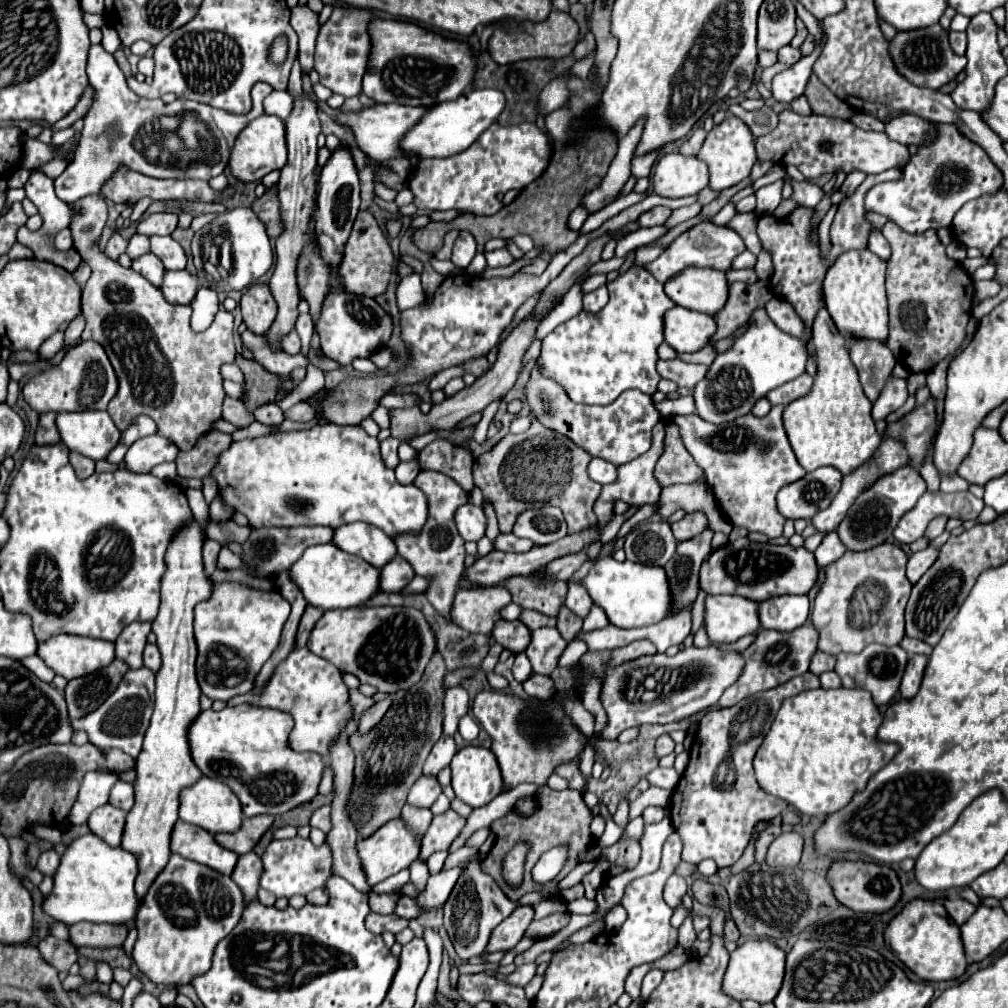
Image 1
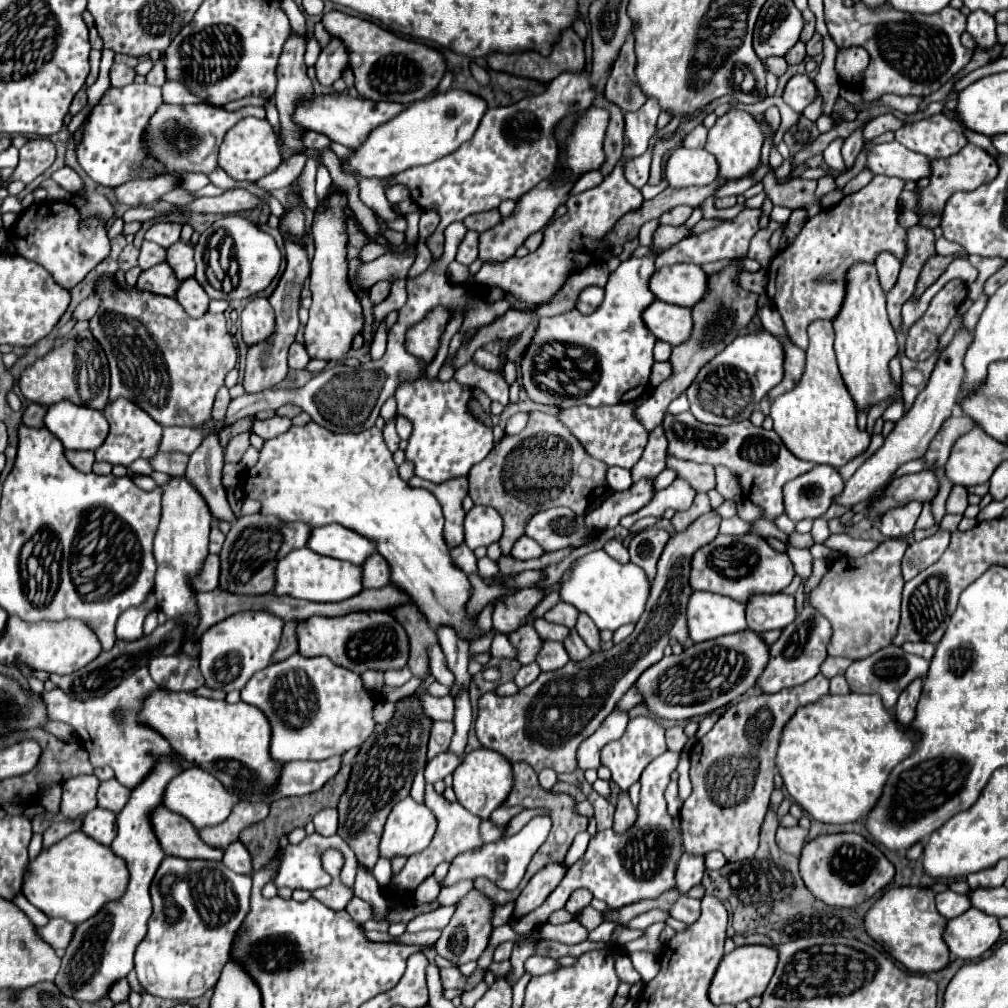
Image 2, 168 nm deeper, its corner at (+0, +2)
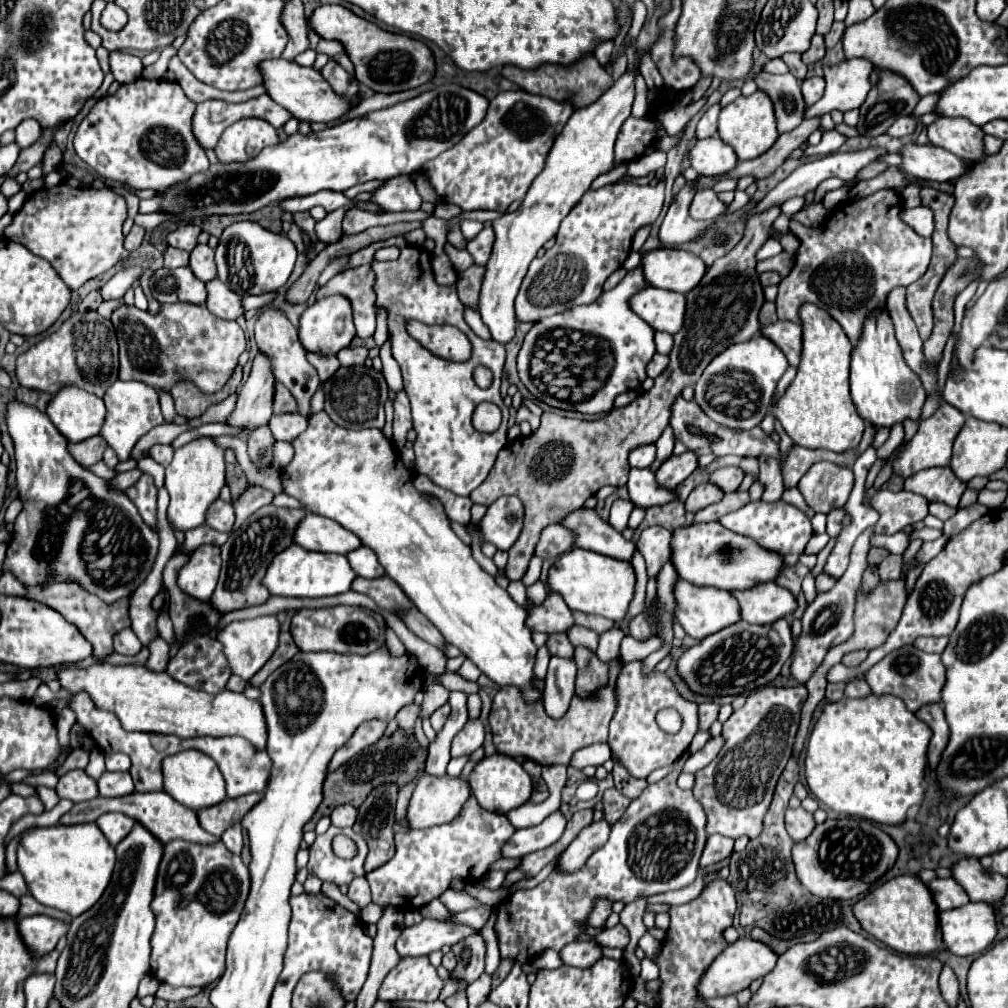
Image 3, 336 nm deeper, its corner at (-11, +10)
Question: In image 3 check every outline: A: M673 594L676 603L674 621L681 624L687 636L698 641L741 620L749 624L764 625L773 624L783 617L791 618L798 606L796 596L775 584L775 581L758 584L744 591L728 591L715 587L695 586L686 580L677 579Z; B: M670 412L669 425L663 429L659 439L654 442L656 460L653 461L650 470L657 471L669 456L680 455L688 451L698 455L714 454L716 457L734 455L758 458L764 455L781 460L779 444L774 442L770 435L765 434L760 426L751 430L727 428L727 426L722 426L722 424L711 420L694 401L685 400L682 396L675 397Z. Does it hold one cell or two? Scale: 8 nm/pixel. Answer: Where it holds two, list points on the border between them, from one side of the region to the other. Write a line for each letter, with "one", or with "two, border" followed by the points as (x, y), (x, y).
A: two, border (730, 591), (729, 593), (736, 600), (739, 607), (741, 619)
B: two, border (669, 424), (673, 432), (673, 454)

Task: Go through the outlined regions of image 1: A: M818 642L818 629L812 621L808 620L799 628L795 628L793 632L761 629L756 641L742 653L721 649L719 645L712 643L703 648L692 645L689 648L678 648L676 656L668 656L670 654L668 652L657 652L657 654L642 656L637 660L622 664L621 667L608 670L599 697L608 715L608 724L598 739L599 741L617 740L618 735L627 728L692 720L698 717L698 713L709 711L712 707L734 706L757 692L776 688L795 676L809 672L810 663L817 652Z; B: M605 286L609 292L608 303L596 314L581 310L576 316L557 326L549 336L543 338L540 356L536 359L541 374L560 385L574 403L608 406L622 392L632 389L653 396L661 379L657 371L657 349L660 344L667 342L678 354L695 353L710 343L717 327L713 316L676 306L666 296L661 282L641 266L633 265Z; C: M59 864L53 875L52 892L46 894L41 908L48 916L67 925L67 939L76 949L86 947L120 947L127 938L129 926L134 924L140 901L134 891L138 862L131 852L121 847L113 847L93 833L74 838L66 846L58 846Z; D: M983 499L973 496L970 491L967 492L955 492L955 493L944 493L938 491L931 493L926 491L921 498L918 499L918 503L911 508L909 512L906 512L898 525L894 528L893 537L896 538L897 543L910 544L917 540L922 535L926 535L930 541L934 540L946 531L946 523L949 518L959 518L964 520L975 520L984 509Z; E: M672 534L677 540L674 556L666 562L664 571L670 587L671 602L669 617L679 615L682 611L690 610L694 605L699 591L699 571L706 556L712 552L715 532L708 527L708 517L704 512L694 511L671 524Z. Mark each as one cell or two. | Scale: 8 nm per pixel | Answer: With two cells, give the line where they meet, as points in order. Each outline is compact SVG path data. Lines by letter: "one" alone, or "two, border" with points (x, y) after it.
A: two, border (742, 653), (744, 658), (742, 671), (737, 679), (720, 696), (716, 704), (717, 706)
B: two, border (675, 306), (670, 307), (662, 315), (662, 334), (664, 340)
C: two, border (67, 926), (77, 921), (126, 924), (128, 926)
D: two, border (949, 517), (945, 514), (937, 515), (925, 528), (925, 534)
E: two, border (707, 527), (704, 527), (696, 535), (677, 542)

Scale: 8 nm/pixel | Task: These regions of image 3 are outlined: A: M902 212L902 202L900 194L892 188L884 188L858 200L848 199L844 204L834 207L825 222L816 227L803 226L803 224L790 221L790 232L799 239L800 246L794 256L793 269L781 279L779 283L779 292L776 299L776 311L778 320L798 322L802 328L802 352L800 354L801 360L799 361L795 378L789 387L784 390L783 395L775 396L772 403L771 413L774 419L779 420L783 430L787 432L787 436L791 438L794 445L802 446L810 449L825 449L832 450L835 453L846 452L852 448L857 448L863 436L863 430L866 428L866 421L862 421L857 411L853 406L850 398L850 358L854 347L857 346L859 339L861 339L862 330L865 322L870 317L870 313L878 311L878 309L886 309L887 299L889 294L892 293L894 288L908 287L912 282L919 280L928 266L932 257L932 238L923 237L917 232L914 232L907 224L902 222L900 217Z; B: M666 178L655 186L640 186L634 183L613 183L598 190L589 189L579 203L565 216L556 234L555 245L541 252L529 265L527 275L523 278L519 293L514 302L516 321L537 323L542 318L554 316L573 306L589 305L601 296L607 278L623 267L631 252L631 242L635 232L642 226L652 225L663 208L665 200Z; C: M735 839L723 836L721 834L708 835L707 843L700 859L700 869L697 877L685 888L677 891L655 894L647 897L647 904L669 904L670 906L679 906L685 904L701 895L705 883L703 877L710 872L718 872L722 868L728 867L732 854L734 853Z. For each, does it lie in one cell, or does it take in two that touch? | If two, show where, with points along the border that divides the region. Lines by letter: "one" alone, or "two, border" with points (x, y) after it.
A: two, border (800, 322), (798, 310), (805, 302), (818, 305), (840, 326), (853, 347)
B: one
C: two, border (732, 853), (719, 861), (700, 867)

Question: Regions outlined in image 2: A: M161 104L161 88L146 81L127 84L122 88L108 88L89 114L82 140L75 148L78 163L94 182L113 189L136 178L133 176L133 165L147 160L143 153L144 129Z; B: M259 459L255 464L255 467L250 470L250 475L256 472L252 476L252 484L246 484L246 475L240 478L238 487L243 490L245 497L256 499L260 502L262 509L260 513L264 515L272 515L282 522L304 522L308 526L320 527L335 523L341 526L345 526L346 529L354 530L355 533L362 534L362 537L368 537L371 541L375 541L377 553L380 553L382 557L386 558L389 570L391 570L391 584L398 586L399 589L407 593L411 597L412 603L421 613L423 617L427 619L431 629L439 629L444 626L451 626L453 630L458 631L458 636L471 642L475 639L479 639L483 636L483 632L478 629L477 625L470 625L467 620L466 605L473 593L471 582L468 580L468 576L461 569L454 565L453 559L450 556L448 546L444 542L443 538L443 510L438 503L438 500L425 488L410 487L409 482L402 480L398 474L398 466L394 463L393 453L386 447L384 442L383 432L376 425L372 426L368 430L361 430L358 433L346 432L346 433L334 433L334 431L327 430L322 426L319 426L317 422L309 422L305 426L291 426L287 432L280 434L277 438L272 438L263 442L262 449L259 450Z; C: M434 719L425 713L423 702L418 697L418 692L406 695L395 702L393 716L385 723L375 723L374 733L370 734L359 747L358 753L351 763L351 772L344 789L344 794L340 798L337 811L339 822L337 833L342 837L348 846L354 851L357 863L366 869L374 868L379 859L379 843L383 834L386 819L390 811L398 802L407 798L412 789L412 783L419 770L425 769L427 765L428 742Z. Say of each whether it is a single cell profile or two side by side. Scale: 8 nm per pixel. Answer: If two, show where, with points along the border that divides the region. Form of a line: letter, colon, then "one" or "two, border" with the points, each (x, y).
A: one
B: one
C: one

